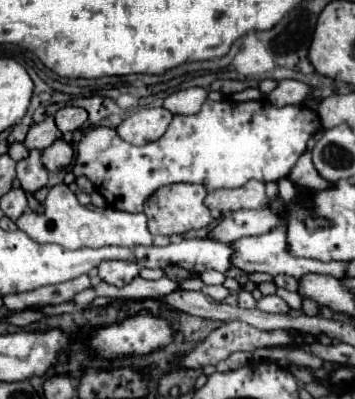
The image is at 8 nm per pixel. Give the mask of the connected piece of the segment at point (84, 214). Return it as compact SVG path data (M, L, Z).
M65 185L49 189L47 199L39 211L25 211L17 221L17 227L25 231L37 243L57 243L67 249L79 247L105 247L105 245L153 245L153 235L147 229L145 213L127 213L117 209L91 209L77 201L76 194Z

